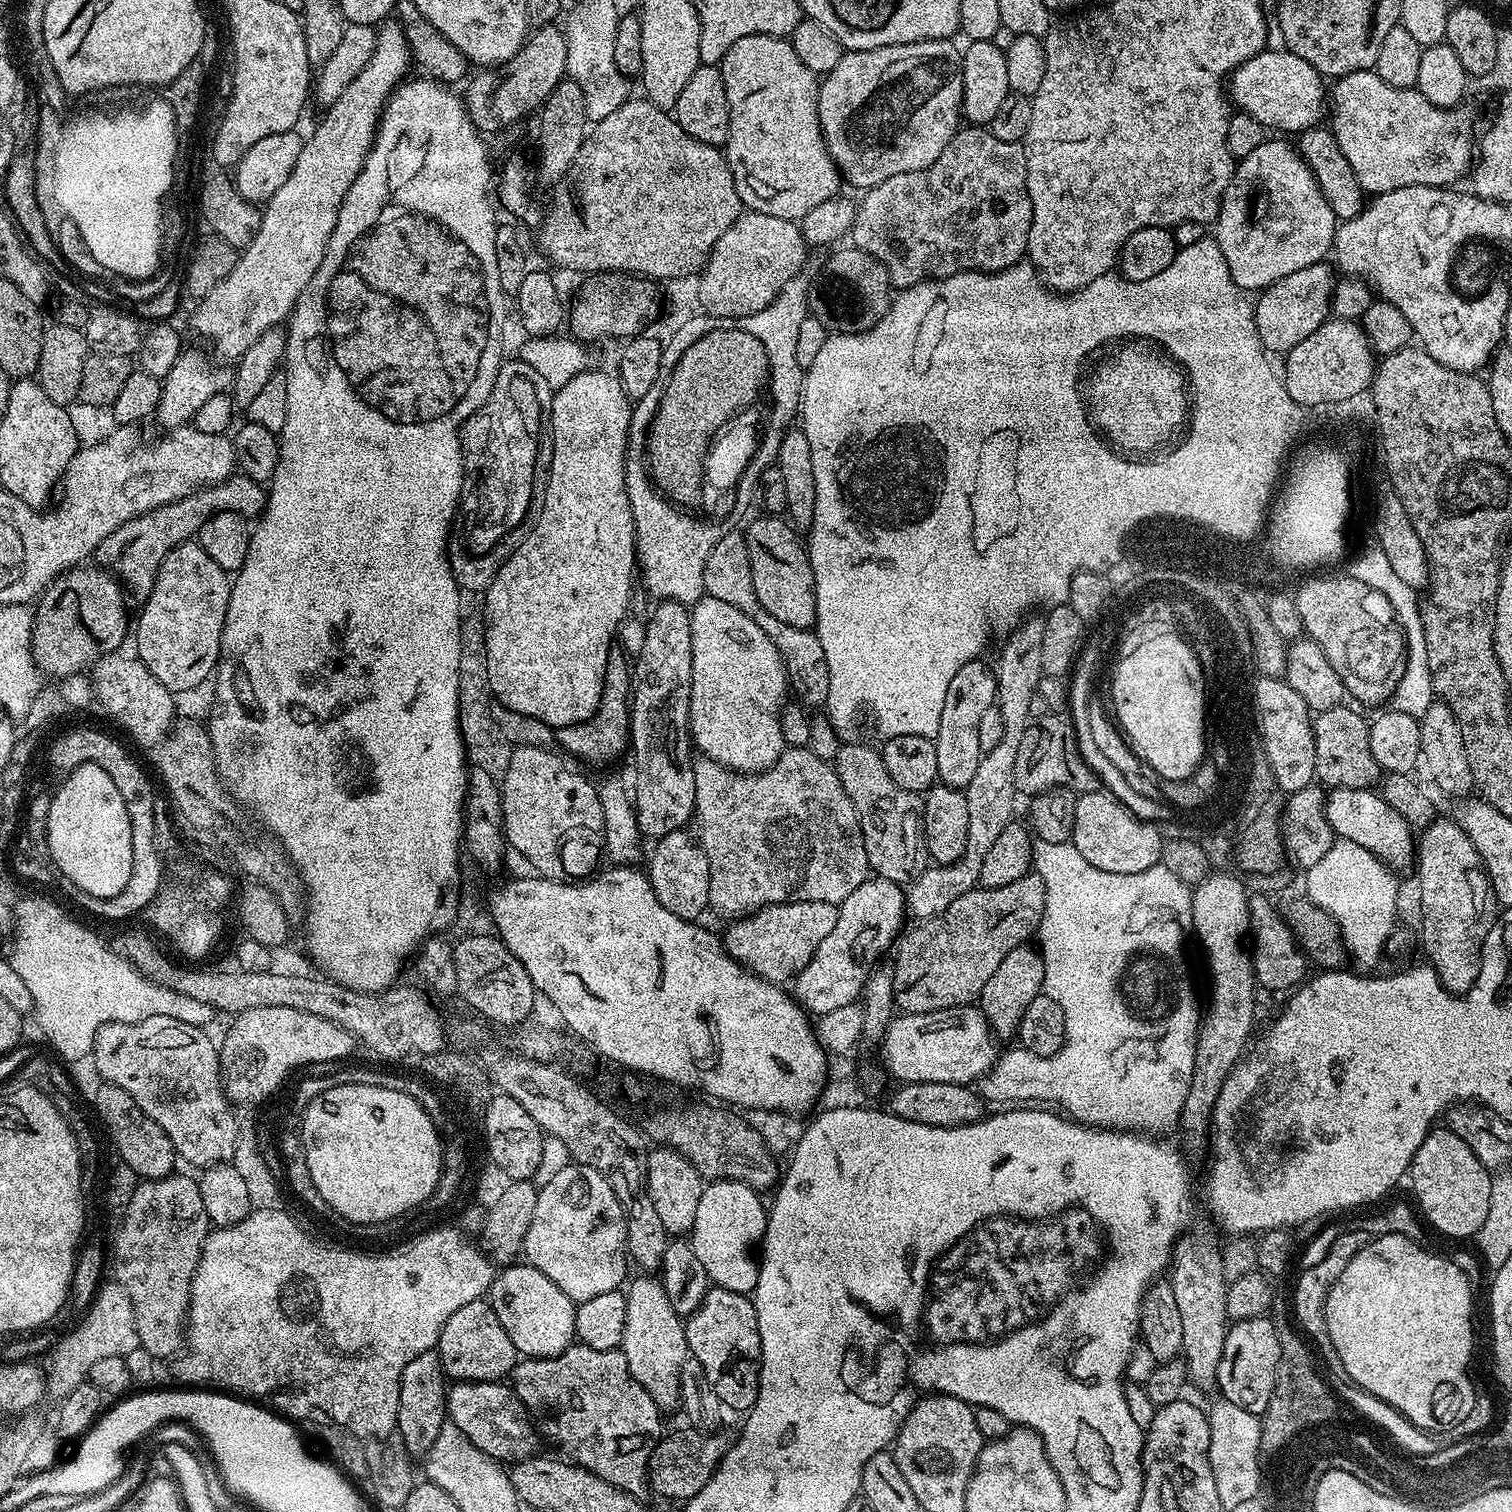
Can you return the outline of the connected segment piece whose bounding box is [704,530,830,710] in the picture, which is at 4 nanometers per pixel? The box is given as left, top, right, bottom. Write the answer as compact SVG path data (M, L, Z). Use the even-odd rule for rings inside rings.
M728 530L723 537L710 550L710 558L706 558L704 567L705 593L718 602L727 602L734 606L734 610L742 610L746 618L758 622L766 638L778 646L778 654L782 654L782 662L788 671L788 682L791 695L797 696L799 703L805 709L827 705L830 694L830 678L826 666L826 654L822 651L822 642L816 636L815 631L798 626L786 626L786 622L778 622L762 602L758 602L758 594L754 594L754 582L750 578L750 558L748 557L748 541L743 531Z

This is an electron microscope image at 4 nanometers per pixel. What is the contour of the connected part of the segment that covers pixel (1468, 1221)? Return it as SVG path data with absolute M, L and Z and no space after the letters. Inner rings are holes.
M1446 1126L1433 1127L1414 1154L1410 1180L1411 1176L1412 1192L1420 1203L1418 1208L1423 1219L1429 1225L1432 1223L1444 1236L1476 1236L1489 1214L1494 1176L1489 1168L1478 1162L1478 1154L1474 1154L1458 1134Z

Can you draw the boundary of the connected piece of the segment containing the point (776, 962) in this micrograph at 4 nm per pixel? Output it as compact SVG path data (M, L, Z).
M790 902L767 904L755 912L731 921L728 933L723 933L724 948L747 971L771 984L791 981L814 958L814 950L838 922L838 907L830 902Z

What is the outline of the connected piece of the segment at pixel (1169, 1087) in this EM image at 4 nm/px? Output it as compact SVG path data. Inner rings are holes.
M1036 840L1032 846L1032 866L1034 871L1040 875L1046 886L1046 910L1042 914L1042 922L1038 933L1038 951L1044 960L1044 987L1043 995L1054 998L1058 1006L1062 1006L1066 1034L1064 1045L1058 1054L1053 1056L1039 1056L1030 1054L1030 1050L1013 1046L1009 1052L1001 1051L996 1059L995 1065L980 1077L978 1081L978 1092L985 1101L997 1100L997 1105L1012 1106L1017 1102L1043 1102L1045 1105L1056 1104L1069 1117L1082 1124L1095 1126L1097 1128L1115 1128L1117 1130L1135 1130L1141 1134L1164 1134L1167 1128L1175 1129L1180 1122L1182 1106L1186 1102L1186 1094L1190 1090L1190 1078L1194 1074L1194 1050L1196 1049L1196 1031L1200 1028L1201 1009L1198 1007L1198 1000L1184 1000L1180 1004L1180 1012L1168 1020L1168 1024L1136 1024L1128 1012L1124 1012L1124 1004L1120 1004L1120 995L1116 992L1117 976L1120 976L1121 969L1124 969L1126 962L1132 955L1140 951L1151 952L1157 944L1163 946L1163 950L1171 951L1182 936L1184 926L1192 926L1192 895L1193 889L1186 882L1182 882L1174 873L1166 870L1161 863L1150 866L1150 870L1142 870L1142 874L1110 874L1106 870L1098 870L1098 866L1090 866L1082 854L1072 843L1059 844L1058 842L1042 842Z

